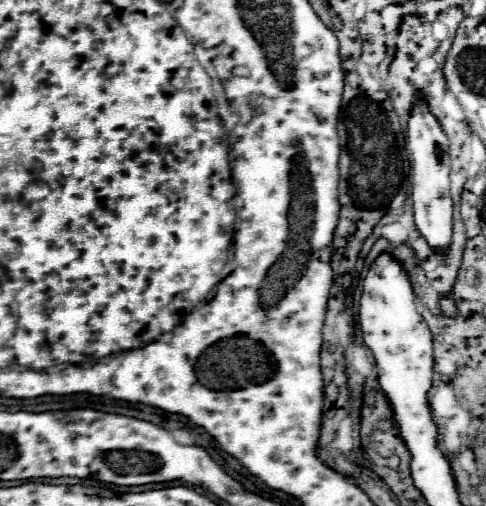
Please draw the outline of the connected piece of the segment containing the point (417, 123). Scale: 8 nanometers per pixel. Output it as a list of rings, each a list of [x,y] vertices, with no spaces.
[[[419,102],[407,124],[407,150],[413,158],[411,174],[413,174],[413,210],[415,210],[415,226],[437,254],[447,254],[451,246],[451,230],[453,230],[453,200],[449,194],[449,156],[447,156],[449,140],[441,132],[437,120],[427,112],[425,104]]]

